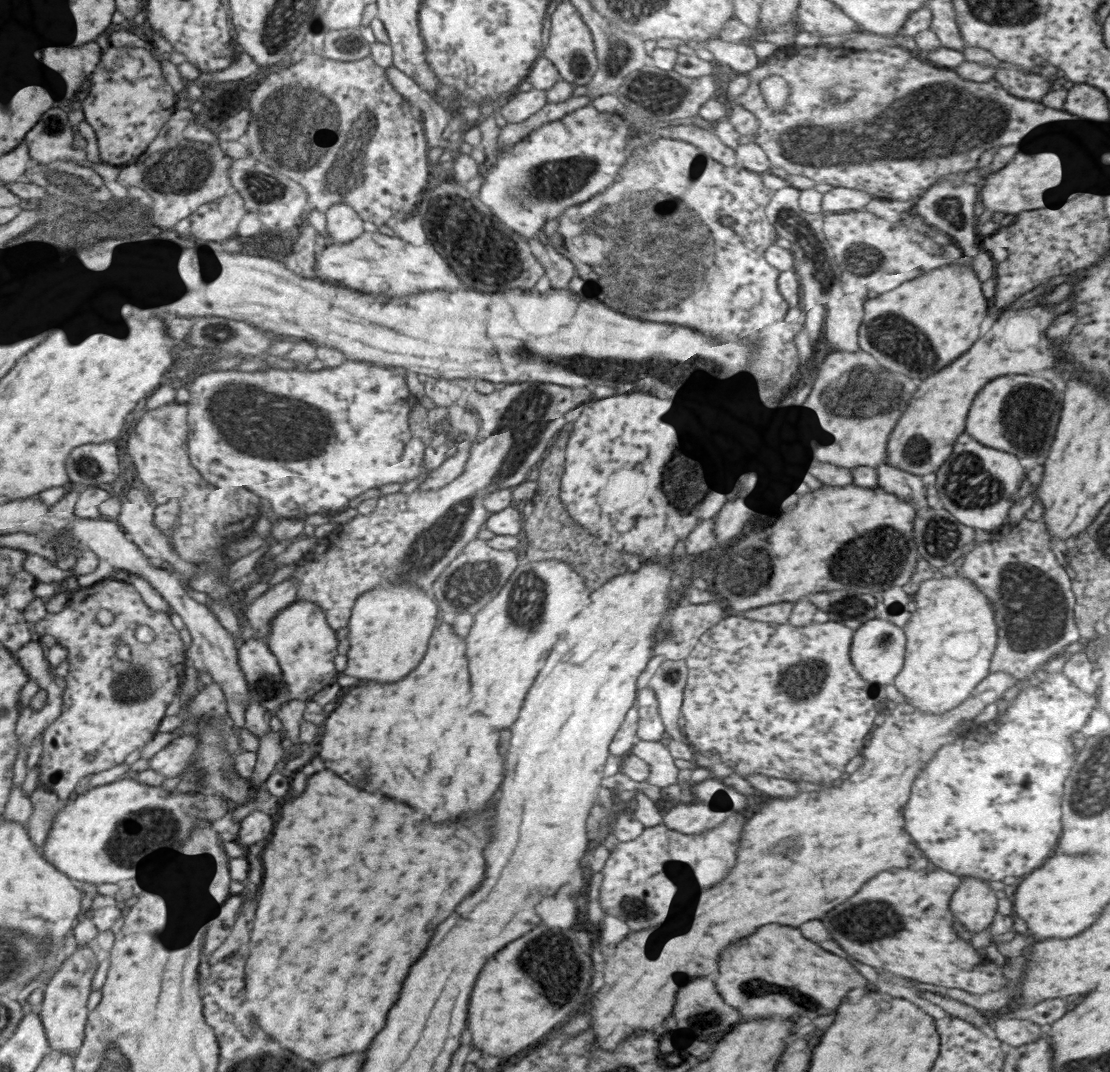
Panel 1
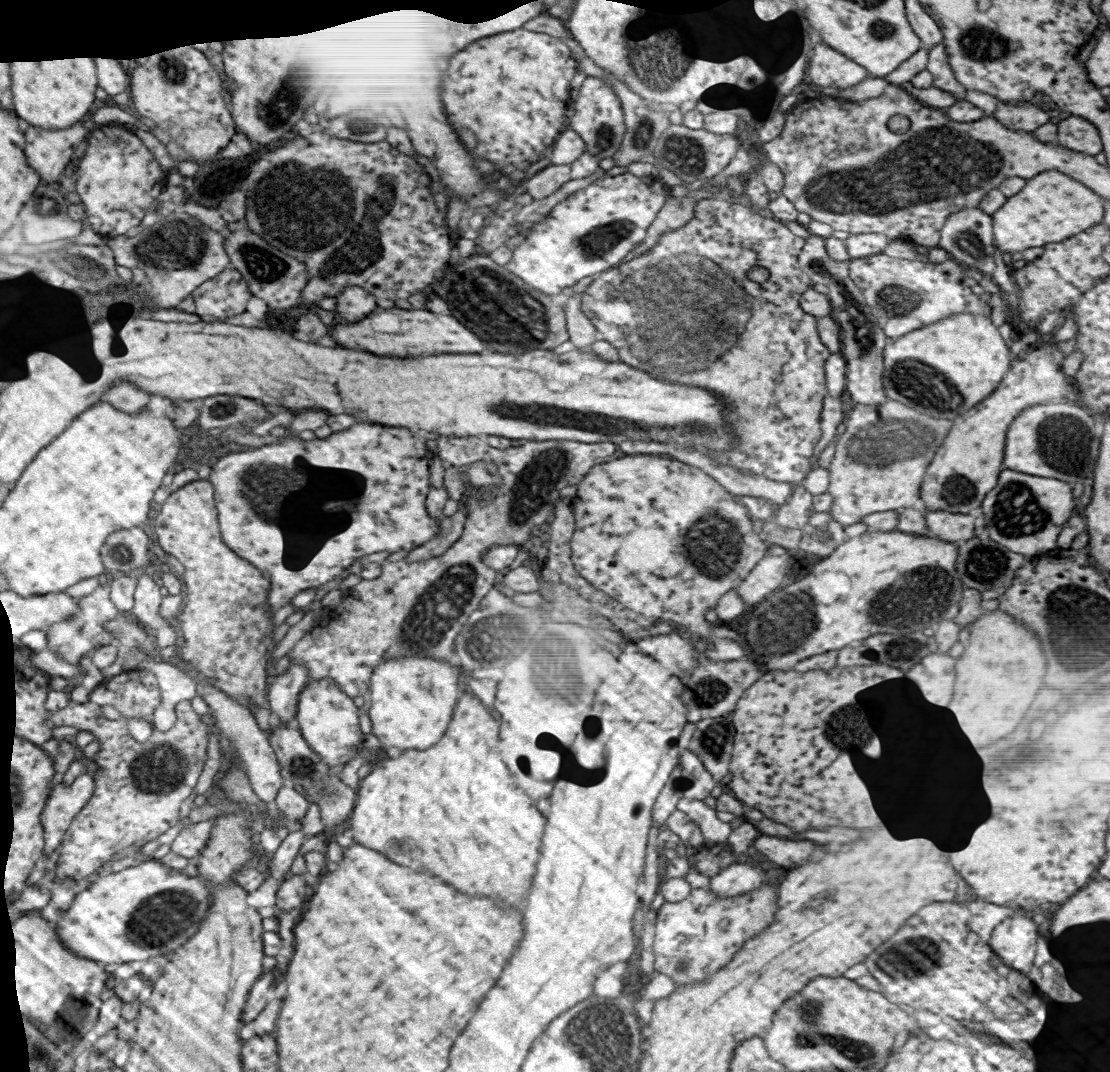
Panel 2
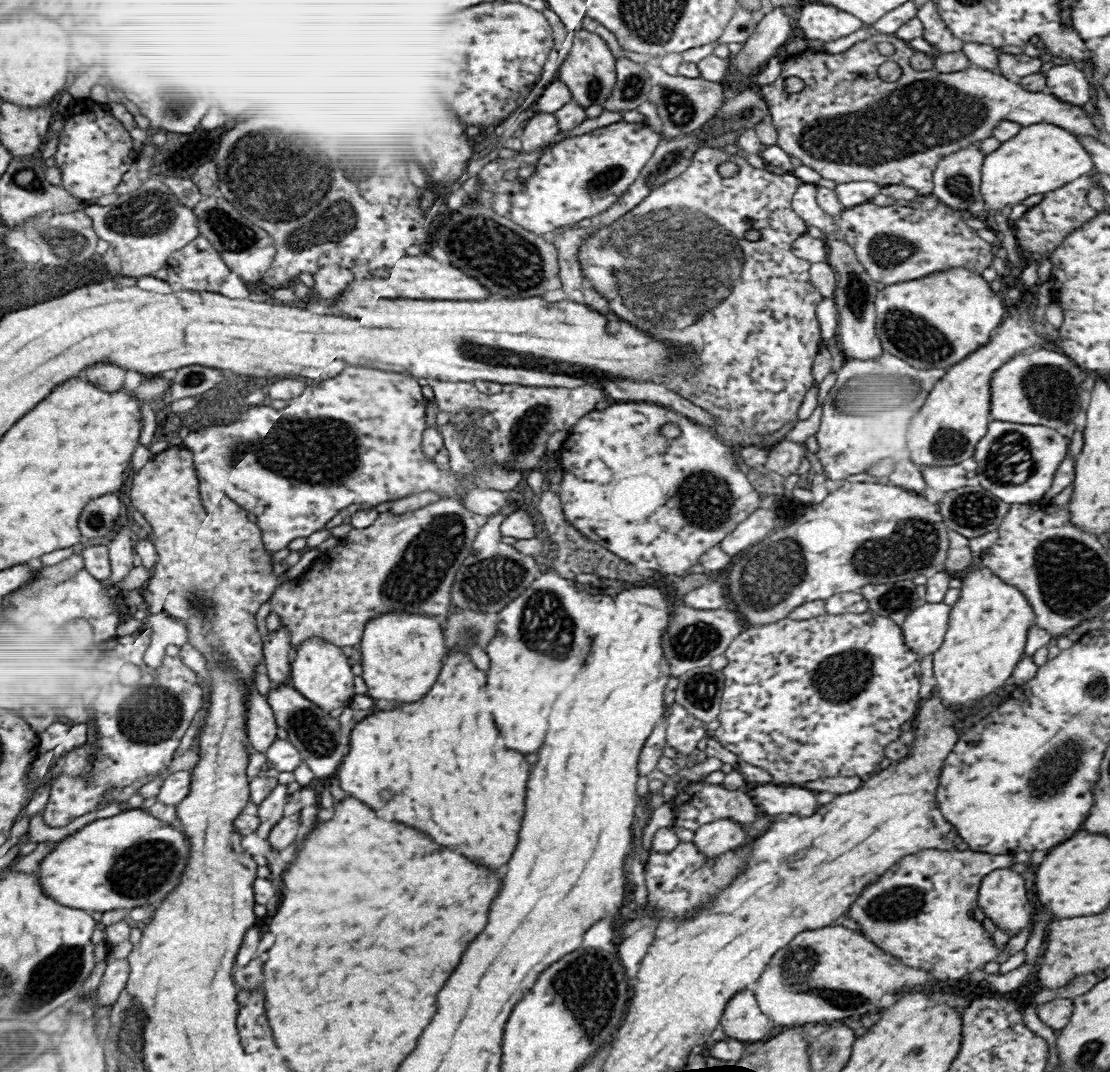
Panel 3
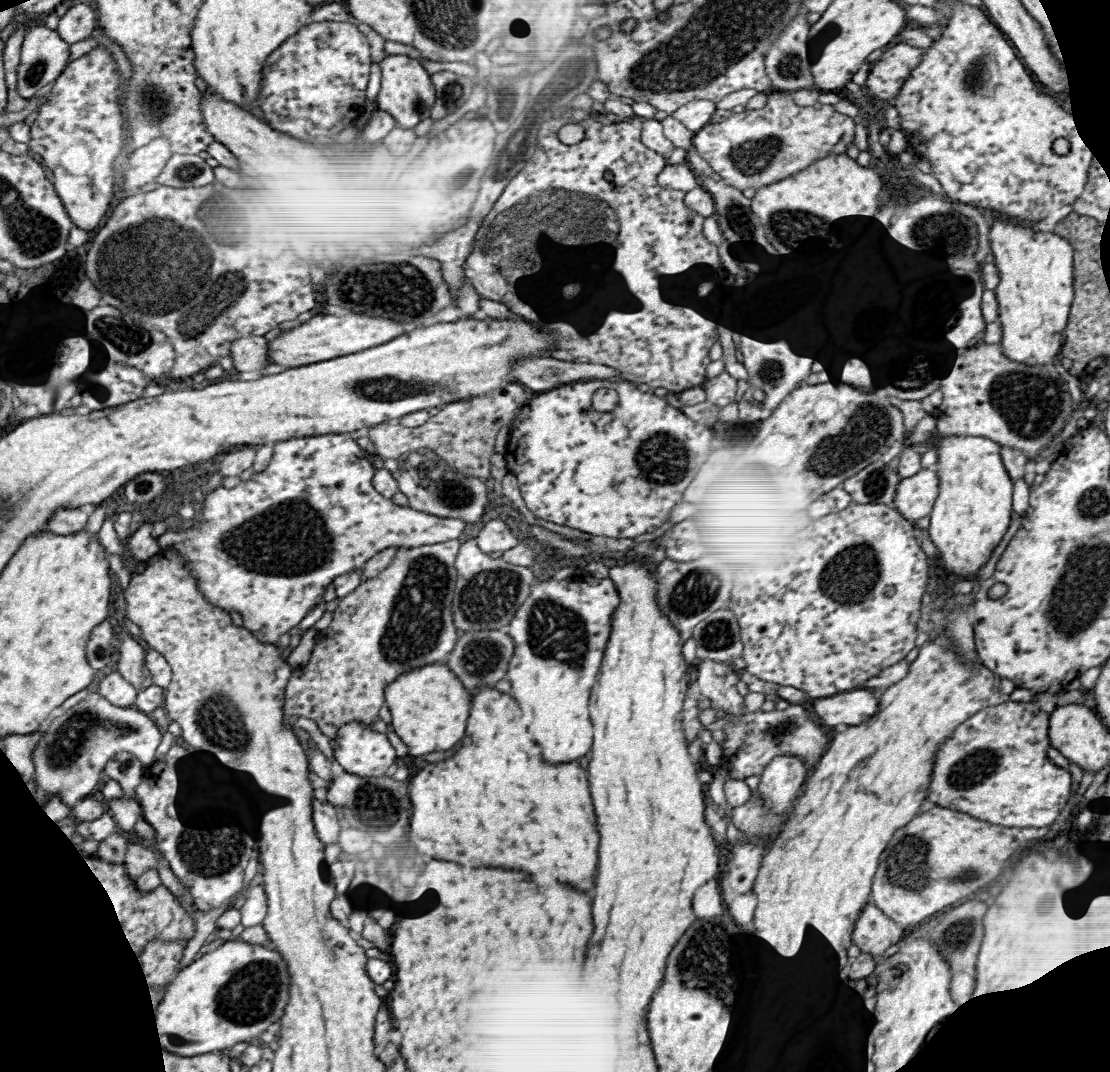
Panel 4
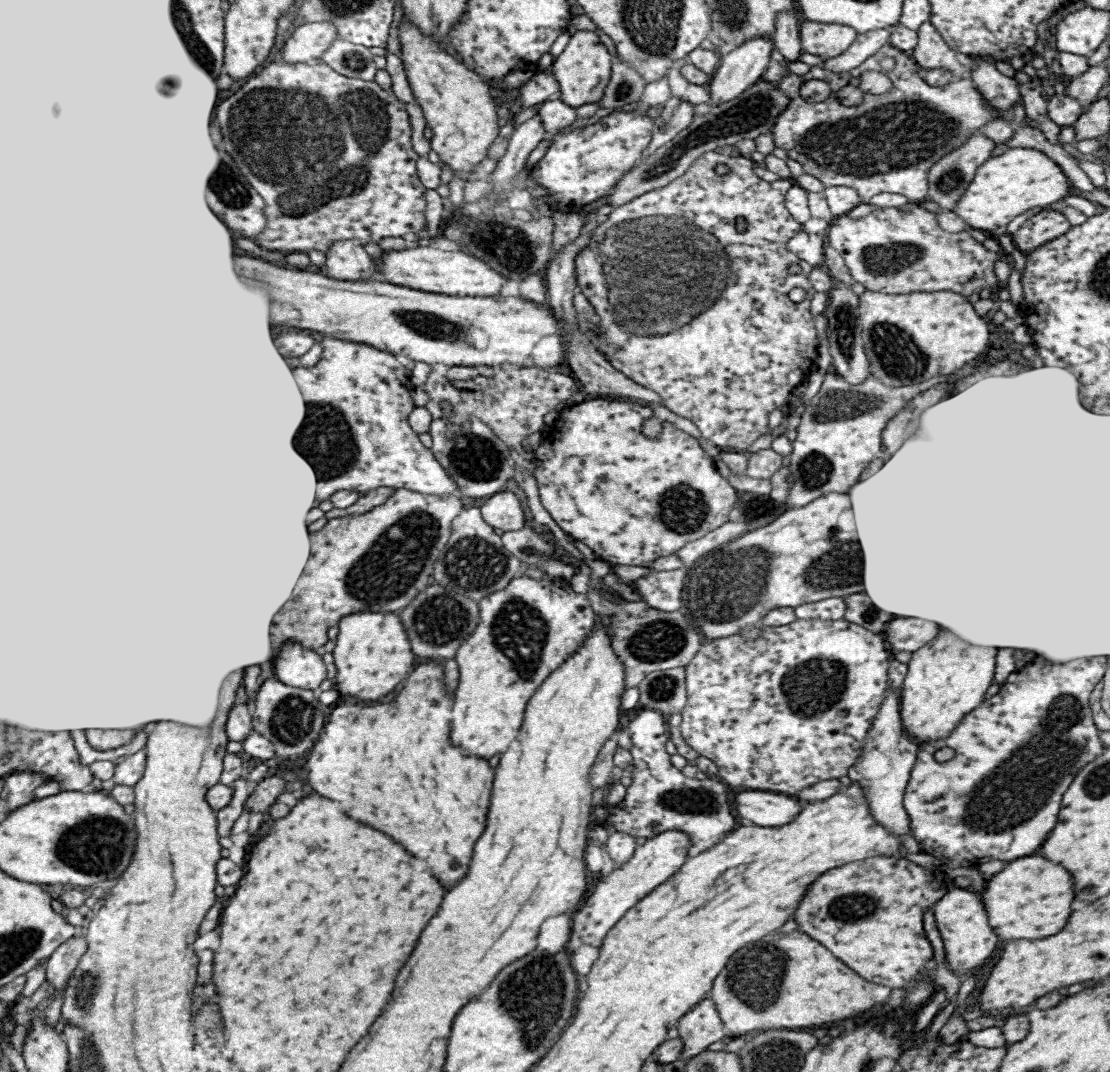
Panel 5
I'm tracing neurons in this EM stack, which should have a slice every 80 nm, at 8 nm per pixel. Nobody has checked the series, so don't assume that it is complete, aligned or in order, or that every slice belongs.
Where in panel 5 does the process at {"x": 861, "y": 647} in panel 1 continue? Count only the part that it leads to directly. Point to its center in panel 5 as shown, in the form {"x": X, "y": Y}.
{"x": 904, "y": 635}

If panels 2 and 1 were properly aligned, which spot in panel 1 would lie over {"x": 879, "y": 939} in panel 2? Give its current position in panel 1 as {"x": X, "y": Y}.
{"x": 832, "y": 898}

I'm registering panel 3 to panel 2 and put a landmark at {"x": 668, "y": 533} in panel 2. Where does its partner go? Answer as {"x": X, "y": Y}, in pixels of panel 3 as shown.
{"x": 660, "y": 481}

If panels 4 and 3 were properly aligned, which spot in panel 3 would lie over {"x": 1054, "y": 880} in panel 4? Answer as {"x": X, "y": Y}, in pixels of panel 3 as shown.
{"x": 931, "y": 1034}

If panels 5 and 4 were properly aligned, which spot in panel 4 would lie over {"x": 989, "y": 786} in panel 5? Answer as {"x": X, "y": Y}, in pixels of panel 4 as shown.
{"x": 1051, "y": 603}

